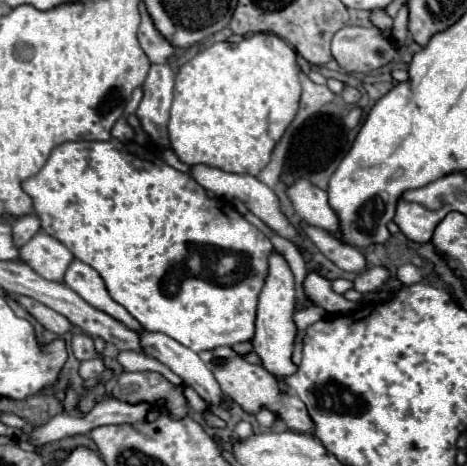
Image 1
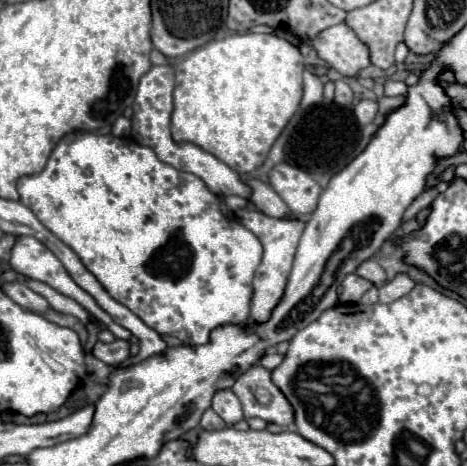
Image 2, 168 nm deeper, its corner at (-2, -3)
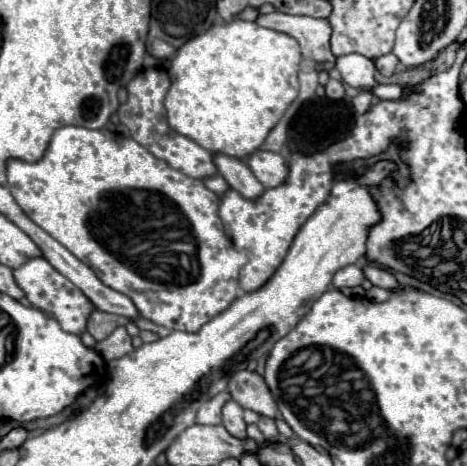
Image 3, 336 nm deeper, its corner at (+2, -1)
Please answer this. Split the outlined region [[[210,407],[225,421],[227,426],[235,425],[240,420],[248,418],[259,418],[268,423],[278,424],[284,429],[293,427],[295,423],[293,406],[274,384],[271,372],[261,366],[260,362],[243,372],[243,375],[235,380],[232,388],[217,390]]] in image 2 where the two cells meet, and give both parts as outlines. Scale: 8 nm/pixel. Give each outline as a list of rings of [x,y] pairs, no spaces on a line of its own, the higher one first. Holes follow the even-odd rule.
[[[260,362],[243,372],[230,390],[239,398],[244,419],[259,418],[284,429],[293,427],[293,406],[274,384],[271,372]]]
[[[230,389],[217,390],[210,407],[225,421],[227,426],[235,425],[244,419],[239,398]]]

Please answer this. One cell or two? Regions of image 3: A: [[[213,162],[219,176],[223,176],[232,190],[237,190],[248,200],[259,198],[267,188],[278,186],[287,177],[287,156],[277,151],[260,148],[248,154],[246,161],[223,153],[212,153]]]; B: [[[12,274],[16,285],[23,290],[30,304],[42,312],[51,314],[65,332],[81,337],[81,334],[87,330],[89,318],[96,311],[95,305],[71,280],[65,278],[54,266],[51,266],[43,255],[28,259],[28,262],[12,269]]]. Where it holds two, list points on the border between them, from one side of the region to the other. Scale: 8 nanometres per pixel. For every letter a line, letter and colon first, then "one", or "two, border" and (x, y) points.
A: two, border (246, 161), (246, 165), (254, 177), (265, 189)
B: one

